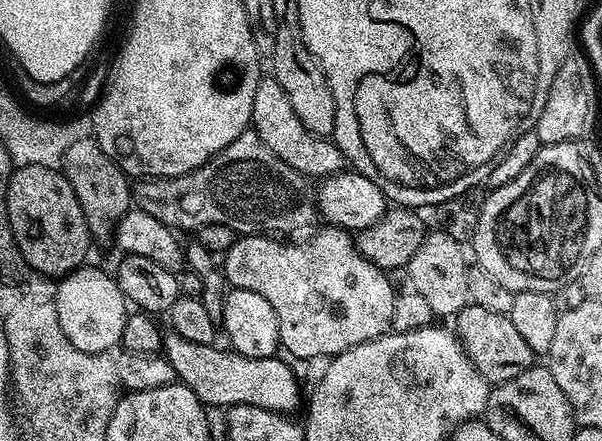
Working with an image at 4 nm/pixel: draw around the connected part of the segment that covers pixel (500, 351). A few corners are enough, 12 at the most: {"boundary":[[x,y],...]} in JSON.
{"boundary":[[470,302],[457,340],[490,385],[534,367],[506,313]]}

